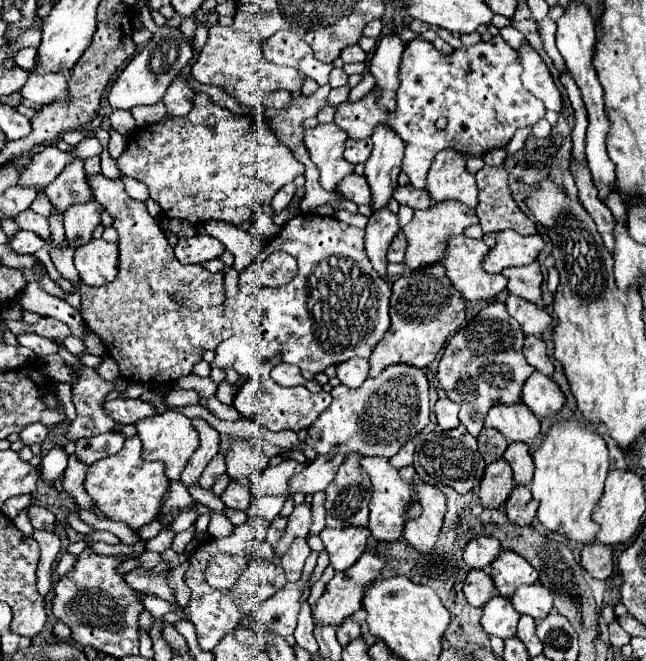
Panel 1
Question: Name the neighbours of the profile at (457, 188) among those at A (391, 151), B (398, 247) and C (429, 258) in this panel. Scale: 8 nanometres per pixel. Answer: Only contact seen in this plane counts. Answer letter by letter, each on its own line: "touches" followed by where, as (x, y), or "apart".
A: apart
B: apart
C: touches (456, 202)

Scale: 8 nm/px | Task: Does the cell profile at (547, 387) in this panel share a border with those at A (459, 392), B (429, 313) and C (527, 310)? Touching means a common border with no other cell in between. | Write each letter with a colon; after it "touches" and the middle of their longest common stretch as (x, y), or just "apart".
A: touches (524, 383)
B: apart
C: apart

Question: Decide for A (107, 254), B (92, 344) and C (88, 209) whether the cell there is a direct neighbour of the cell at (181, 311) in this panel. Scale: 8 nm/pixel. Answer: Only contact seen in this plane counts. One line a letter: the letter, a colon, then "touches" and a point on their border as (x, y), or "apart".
A: touches (113, 279)
B: touches (100, 339)
C: touches (99, 203)

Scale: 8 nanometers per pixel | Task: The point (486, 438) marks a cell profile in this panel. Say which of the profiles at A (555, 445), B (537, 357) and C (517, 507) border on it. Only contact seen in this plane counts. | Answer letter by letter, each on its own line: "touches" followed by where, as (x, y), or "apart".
A: apart
B: apart
C: apart

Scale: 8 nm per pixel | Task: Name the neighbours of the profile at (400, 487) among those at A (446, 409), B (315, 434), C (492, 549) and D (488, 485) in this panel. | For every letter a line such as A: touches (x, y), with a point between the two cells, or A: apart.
A: apart
B: touches (375, 456)
C: apart
D: apart

